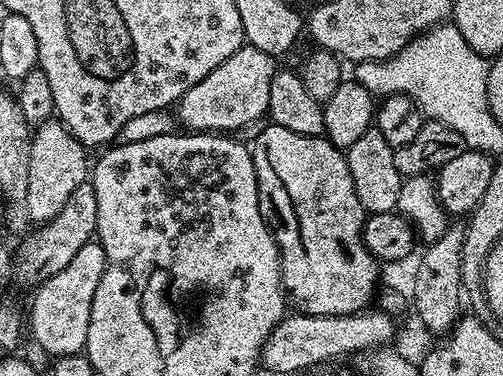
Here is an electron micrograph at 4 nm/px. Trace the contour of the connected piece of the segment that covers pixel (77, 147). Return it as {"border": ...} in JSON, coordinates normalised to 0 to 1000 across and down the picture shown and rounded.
{"border":[[[99,316],[64,346],[60,396],[60,455],[54,479],[54,519],[46,548],[48,574],[66,593],[99,588],[141,529],[161,492],[171,489],[181,460],[179,420],[169,420],[171,388],[155,380],[123,332],[119,319]]]}

